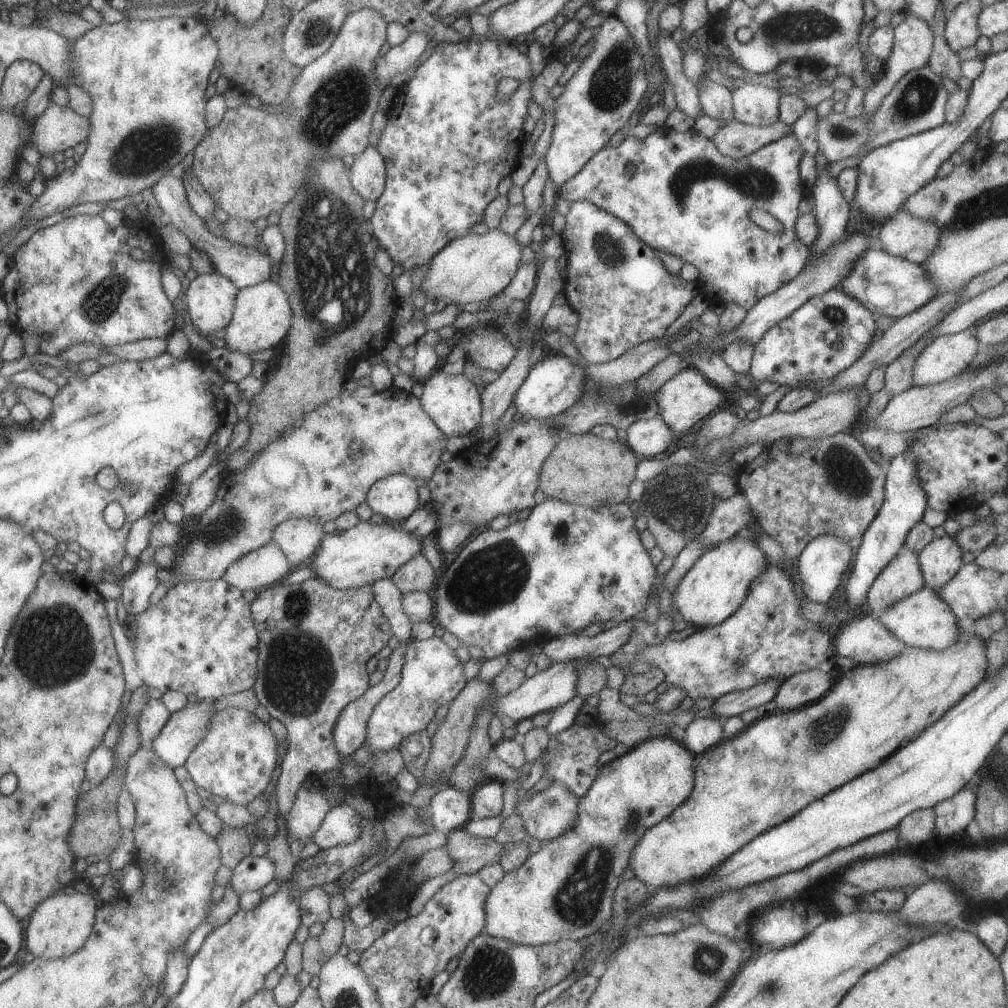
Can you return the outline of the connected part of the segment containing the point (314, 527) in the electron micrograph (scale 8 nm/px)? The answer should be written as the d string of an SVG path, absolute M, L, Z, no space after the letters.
M296 517L276 526L272 542L280 547L295 569L302 567L304 561L311 558L324 535L322 523L304 517Z

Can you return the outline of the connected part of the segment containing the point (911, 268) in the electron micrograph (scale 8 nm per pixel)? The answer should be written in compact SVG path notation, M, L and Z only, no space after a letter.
M870 247L852 263L849 273L840 280L836 289L874 310L877 316L884 314L895 319L918 310L936 296L935 286L922 265Z

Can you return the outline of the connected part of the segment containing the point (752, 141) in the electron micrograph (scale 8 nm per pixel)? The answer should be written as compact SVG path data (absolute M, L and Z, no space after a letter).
M734 119L713 134L716 148L727 157L741 159L756 152L764 145L788 134L791 127L778 120L774 124L757 127Z

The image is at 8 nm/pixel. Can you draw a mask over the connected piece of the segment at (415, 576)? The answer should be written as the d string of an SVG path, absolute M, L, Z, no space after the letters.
M416 553L410 557L400 568L391 576L394 584L402 593L412 591L428 592L434 588L434 568L423 553Z

